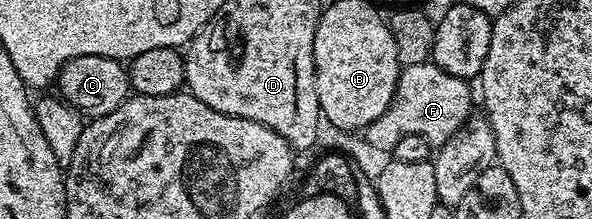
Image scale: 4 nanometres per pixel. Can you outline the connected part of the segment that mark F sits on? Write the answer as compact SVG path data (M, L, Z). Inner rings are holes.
M432 60L404 66L387 111L370 123L363 137L369 140L371 148L385 151L392 151L399 139L409 135L422 136L433 147L440 147L465 128L466 121L474 112L475 93L469 90L469 85L466 78L443 71Z

